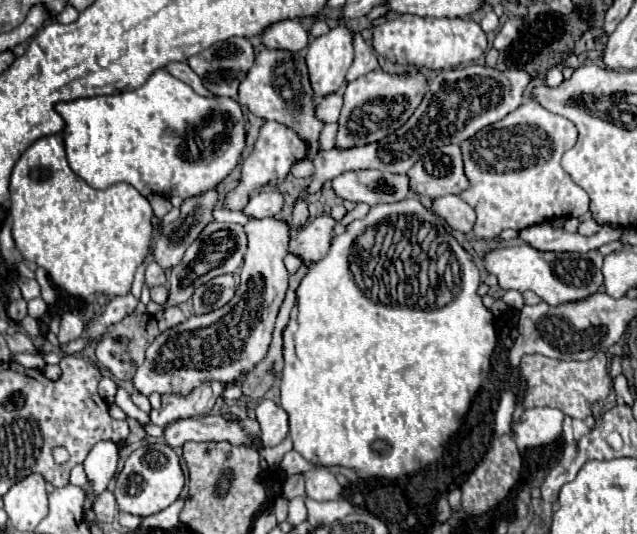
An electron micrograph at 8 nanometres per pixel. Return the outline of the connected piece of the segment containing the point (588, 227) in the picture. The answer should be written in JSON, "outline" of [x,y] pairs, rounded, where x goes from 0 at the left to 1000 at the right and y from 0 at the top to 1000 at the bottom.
{"outline":[[[923,408],[923,412],[911,416],[907,434],[911,434],[914,442],[932,442],[936,434],[942,434],[942,427],[945,427],[945,419],[939,419],[932,408]]]}

